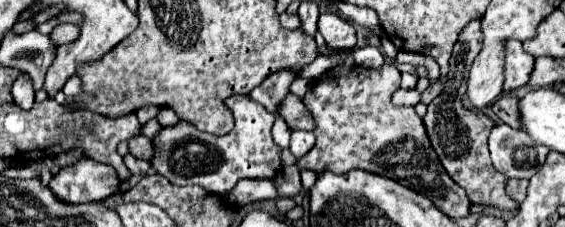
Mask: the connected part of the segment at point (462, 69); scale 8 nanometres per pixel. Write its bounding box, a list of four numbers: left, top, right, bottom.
[422,18,518,210]

